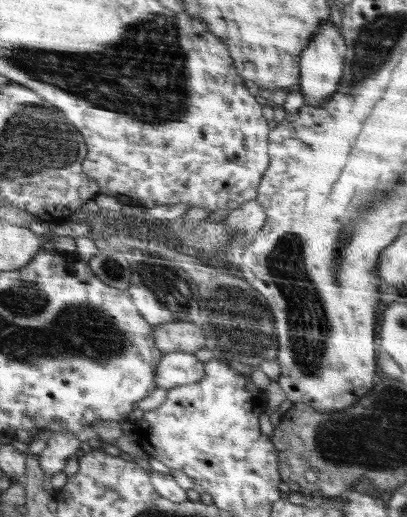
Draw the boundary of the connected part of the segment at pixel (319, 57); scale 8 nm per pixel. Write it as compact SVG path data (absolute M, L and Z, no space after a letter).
M326 19L320 23L318 31L309 39L309 44L305 48L299 62L299 90L303 94L305 104L319 106L336 92L338 81L342 77L347 45L337 26L330 19Z

